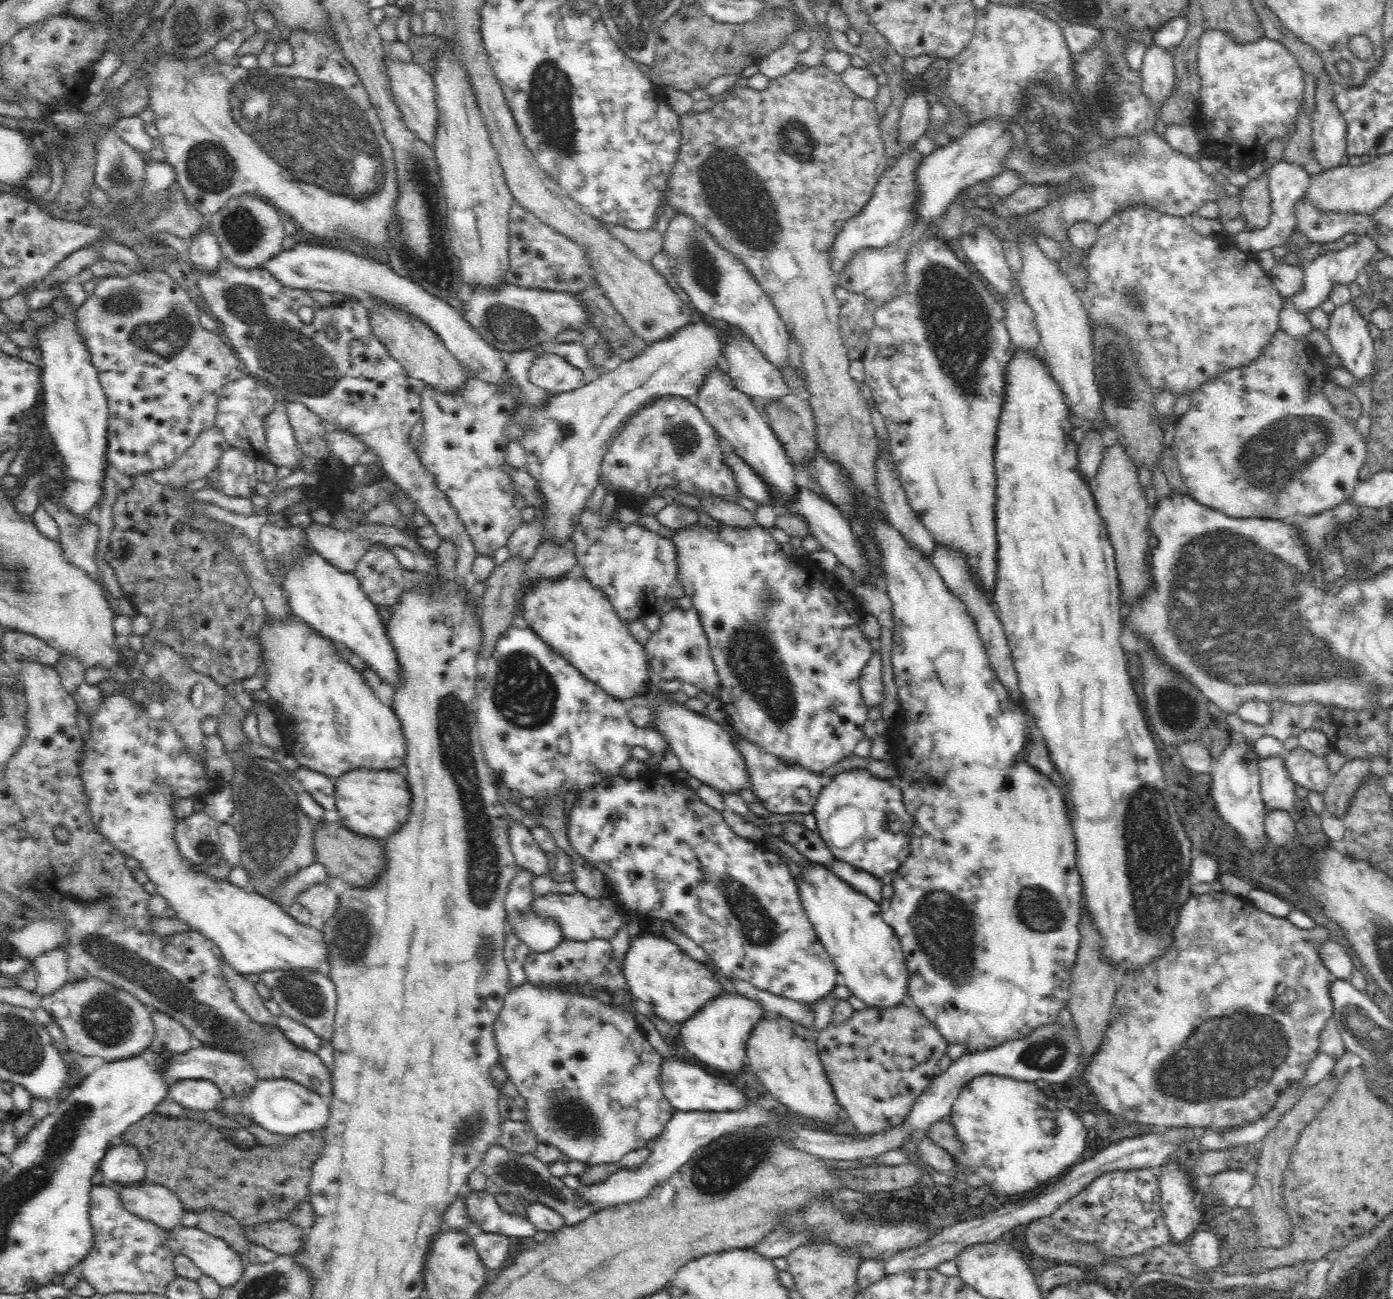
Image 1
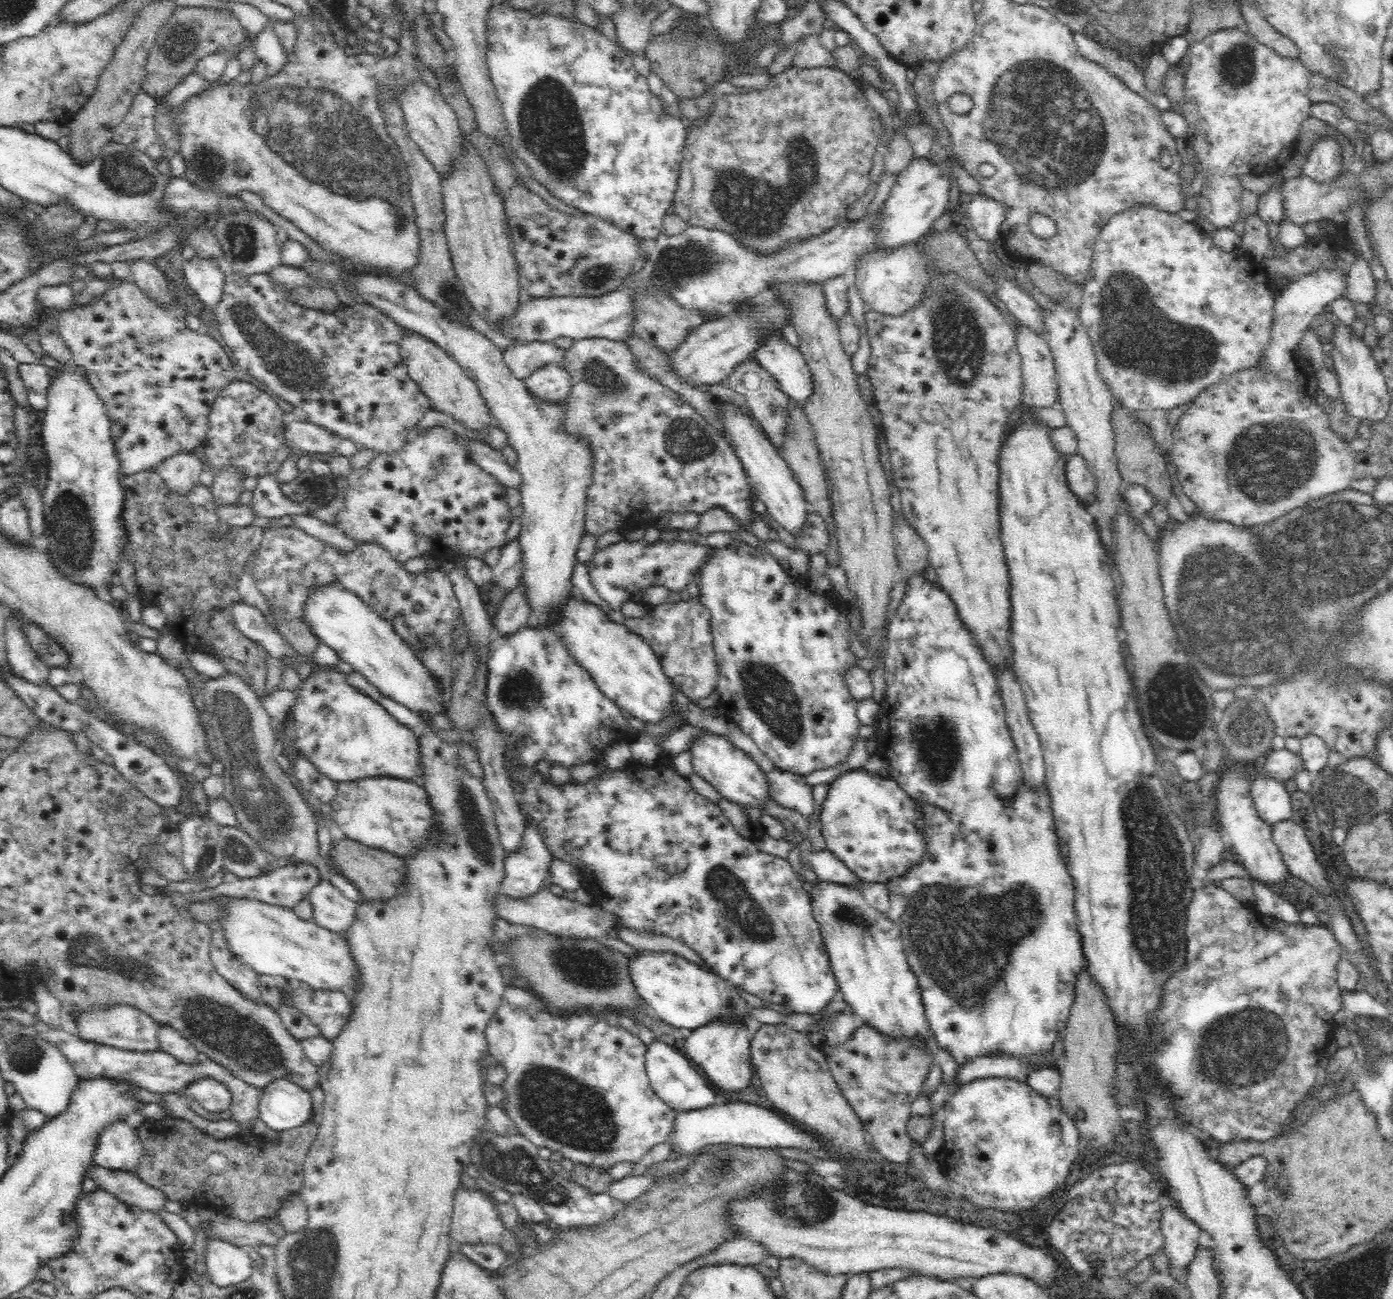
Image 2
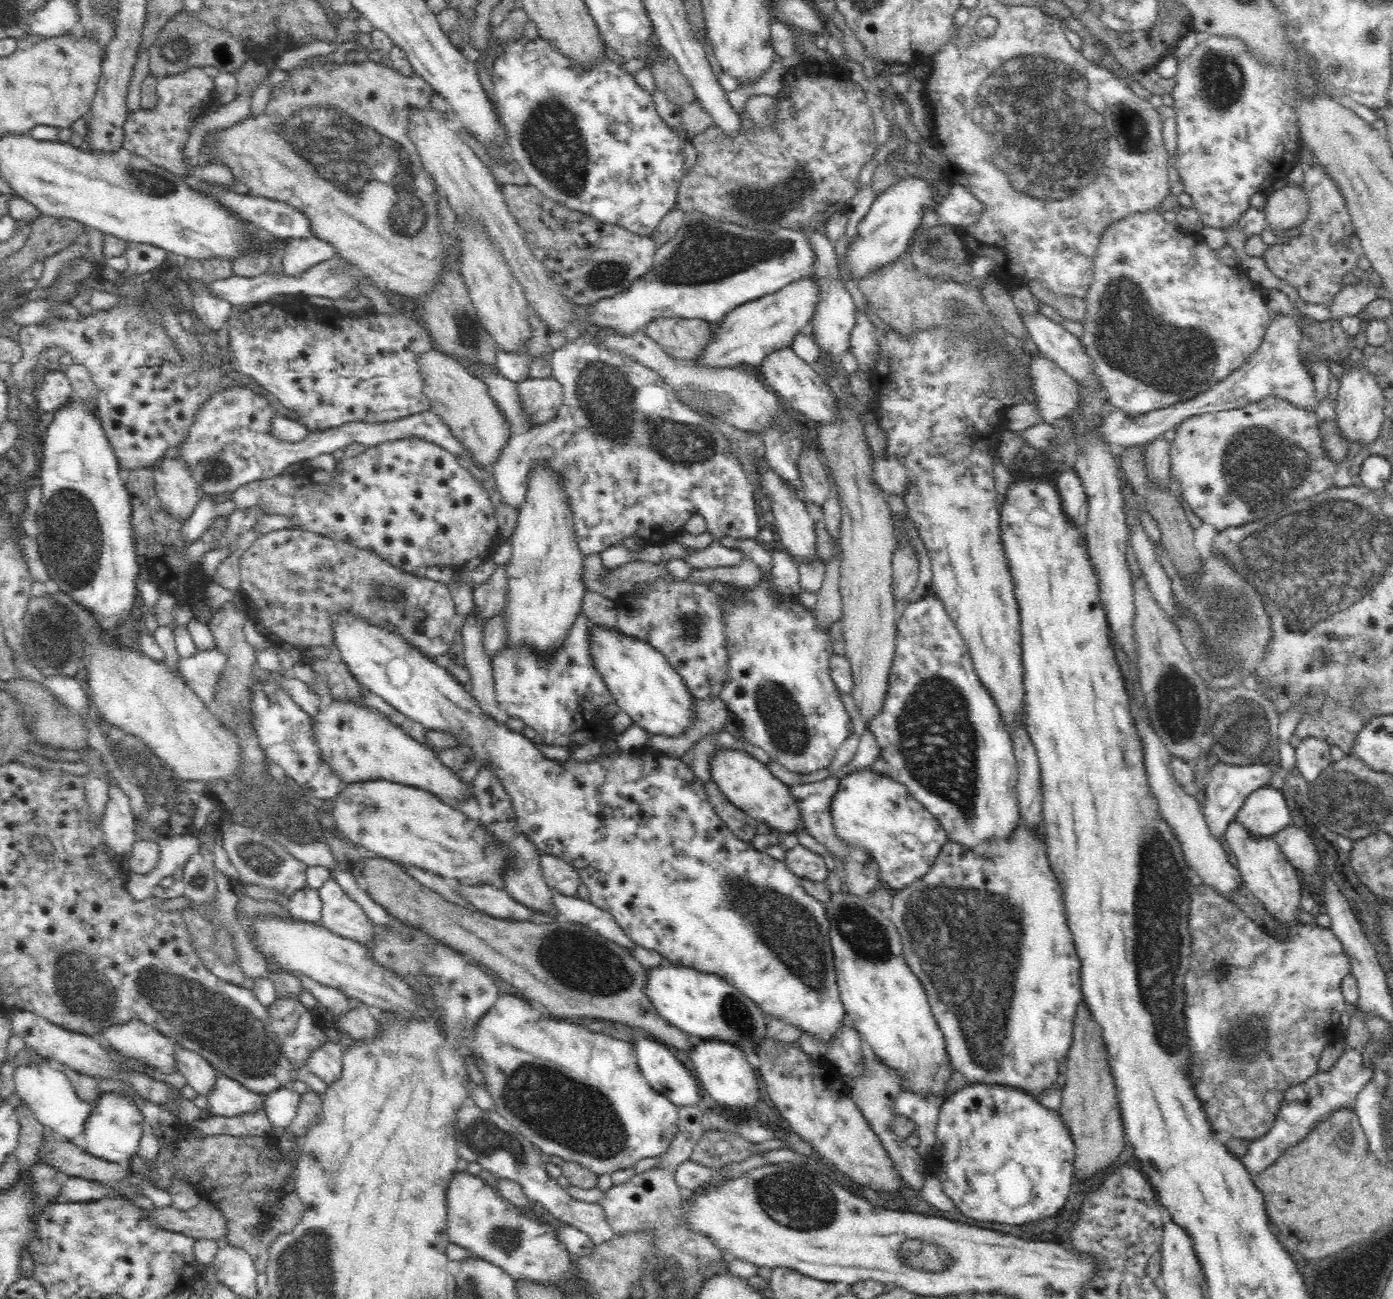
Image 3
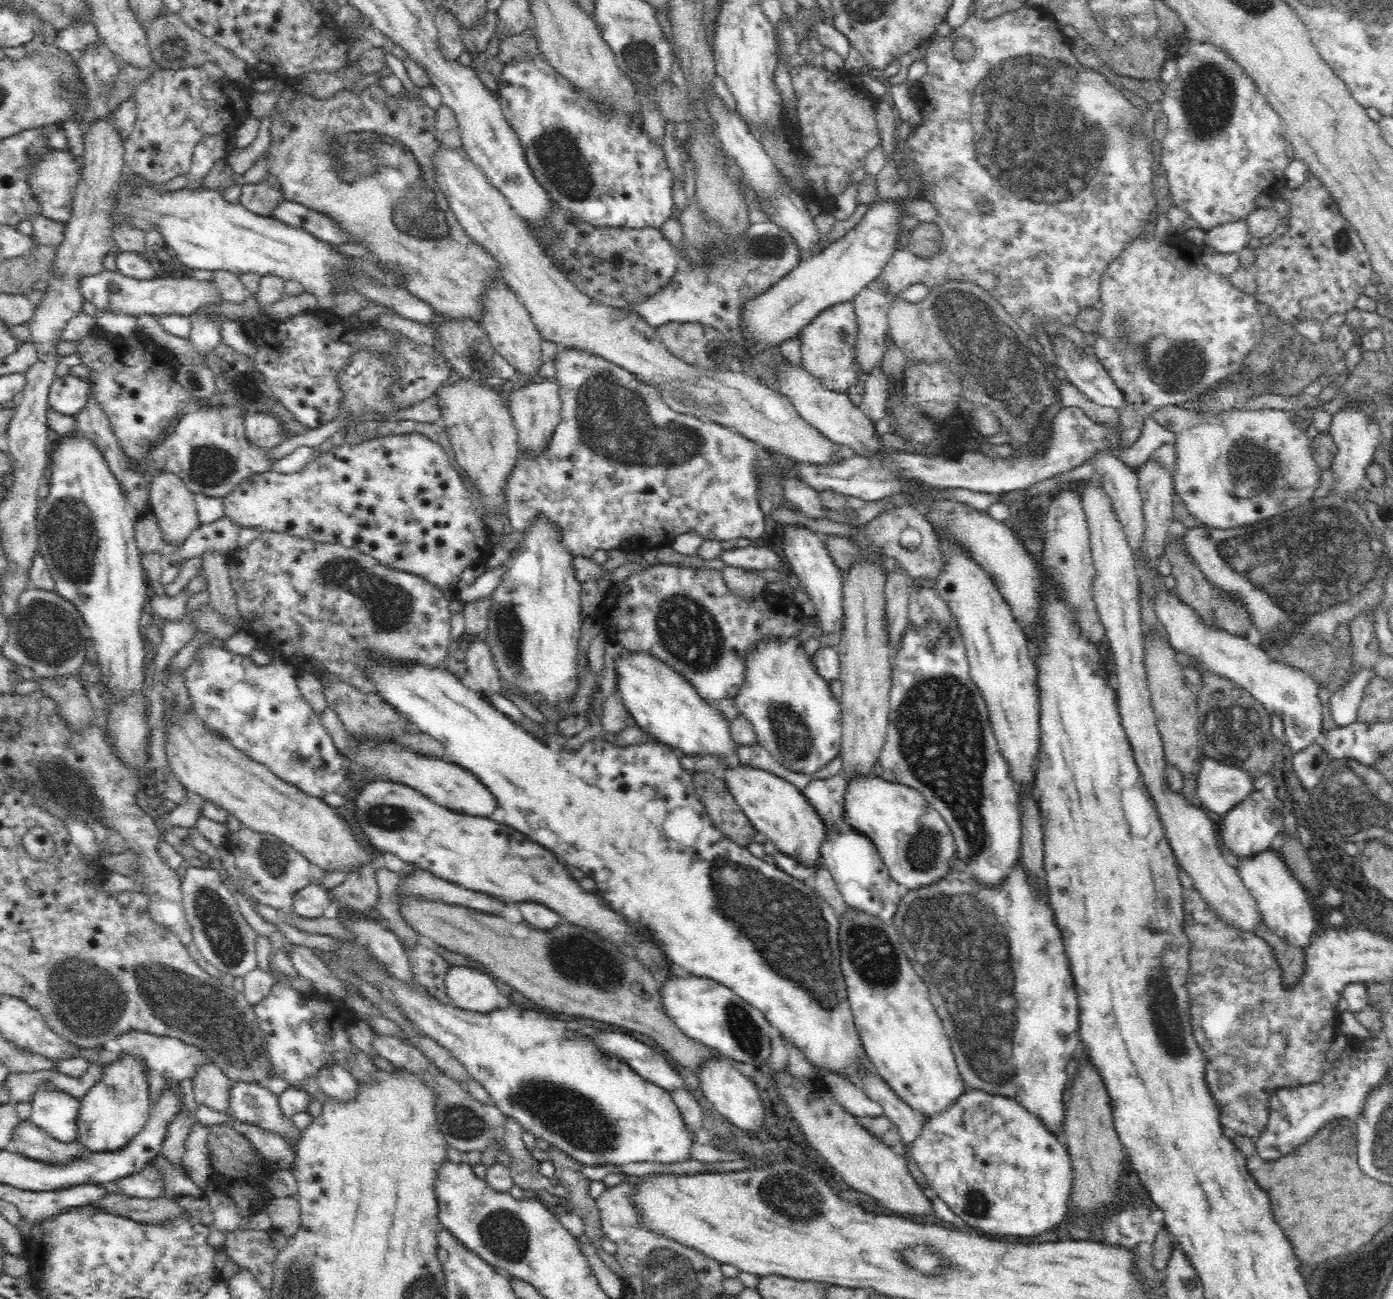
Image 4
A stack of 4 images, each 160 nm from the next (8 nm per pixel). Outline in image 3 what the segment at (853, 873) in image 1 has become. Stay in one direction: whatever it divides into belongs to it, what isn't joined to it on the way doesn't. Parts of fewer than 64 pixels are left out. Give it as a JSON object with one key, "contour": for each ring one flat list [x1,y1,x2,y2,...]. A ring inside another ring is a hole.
{"contour":[[798,844,788,850,785,861,794,874,801,877,806,876,817,883,824,883,829,872,826,867,826,859,828,859,827,854,812,852,812,850]]}

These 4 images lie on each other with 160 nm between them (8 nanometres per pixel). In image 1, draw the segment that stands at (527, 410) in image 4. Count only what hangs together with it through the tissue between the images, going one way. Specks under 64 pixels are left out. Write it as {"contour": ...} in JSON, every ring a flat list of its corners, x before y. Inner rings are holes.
{"contour":[[556,350,530,358,529,380,549,392,568,392,584,385,582,371]]}

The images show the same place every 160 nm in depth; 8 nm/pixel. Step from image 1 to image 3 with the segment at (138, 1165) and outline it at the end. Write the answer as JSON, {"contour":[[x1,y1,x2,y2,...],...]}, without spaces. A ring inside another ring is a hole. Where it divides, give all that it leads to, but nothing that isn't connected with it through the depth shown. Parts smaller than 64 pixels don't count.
{"contour":[[103,1094,96,1103,96,1108,89,1116,86,1125,86,1152,94,1158,112,1162,115,1165,131,1164,132,1158,140,1152,143,1138,143,1115,133,1101,124,1094]]}

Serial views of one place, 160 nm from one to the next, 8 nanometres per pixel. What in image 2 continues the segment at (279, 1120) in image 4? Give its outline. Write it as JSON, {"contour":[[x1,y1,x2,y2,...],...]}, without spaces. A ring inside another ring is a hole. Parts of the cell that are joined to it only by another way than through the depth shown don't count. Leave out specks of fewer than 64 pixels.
{"contour":[[203,1078,187,1084,180,1094,188,1103,194,1100,208,1112,222,1112,231,1106,230,1093,226,1086,211,1078]]}

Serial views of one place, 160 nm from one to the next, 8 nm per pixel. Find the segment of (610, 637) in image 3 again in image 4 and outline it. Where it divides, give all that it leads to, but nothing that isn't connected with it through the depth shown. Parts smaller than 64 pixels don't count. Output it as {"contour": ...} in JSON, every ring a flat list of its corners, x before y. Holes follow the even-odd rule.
{"contour":[[626,650,622,654,615,655,612,659,612,670,615,670,615,689,626,712,637,727,652,735,661,743,670,744,675,751,681,754,690,752,715,752,720,756,726,756,725,766,734,766,740,763,734,753,734,743,729,736,728,722,720,717,720,713,714,709,713,703,704,701,696,690,673,667,663,662,657,655,648,650]]}

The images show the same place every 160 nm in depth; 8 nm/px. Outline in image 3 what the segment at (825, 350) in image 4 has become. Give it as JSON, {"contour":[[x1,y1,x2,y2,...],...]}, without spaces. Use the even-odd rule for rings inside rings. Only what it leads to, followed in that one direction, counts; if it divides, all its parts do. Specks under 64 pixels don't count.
{"contour":[[818,231,807,233,807,235,813,238,814,247,818,250,818,264,814,276,817,302,811,321,812,327,817,328,817,338,820,339,821,346,824,346,825,350,828,350,835,358,839,358,849,346,851,331,855,326,855,305,850,292,846,290,842,282,834,244,826,235]]}

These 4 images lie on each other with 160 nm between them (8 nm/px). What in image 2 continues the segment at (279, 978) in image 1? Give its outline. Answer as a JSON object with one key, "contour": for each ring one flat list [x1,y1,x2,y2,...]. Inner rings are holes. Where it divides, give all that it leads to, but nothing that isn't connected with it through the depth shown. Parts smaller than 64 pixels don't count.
{"contour":[[280,979,278,990,281,992,280,1002,284,1006,296,1008,300,1014,310,1019,310,1024,318,1026,320,1035,333,1041,342,1024,346,1022,346,1016,350,1011,350,1001,345,989,330,990,329,988,311,988,304,981,291,982,290,990,282,987,285,981]]}

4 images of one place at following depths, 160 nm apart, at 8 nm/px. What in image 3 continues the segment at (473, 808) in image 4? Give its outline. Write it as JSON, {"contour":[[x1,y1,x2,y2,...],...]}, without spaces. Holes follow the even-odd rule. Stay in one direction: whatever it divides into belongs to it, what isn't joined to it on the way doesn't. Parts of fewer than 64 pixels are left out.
{"contour":[[324,697,310,719,311,737,318,747,319,757,342,785,382,778,429,790,449,801,460,798,464,791,471,789,442,766,430,748,394,723,389,714,374,710,360,700]]}

